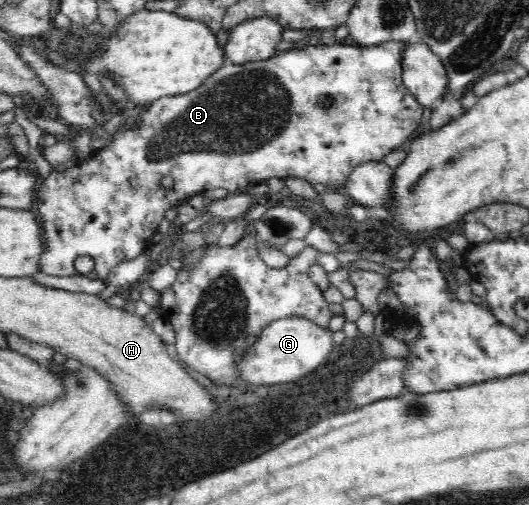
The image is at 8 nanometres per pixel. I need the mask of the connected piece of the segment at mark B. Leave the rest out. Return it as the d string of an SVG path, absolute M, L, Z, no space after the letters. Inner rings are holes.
M346 41L331 47L322 44L316 45L316 47L308 45L305 48L284 50L274 54L274 57L270 57L266 61L251 61L243 64L229 62L217 69L216 73L212 73L198 89L179 96L160 97L150 104L142 105L140 113L137 113L138 123L135 126L122 125L103 150L93 151L89 157L78 160L77 165L64 172L58 173L54 170L46 180L39 182L36 199L43 221L42 229L44 229L44 251L40 255L40 271L58 277L78 276L81 274L74 268L74 260L81 255L90 255L95 265L87 276L92 279L106 280L112 267L140 257L149 247L153 246L152 237L157 233L160 221L164 219L166 211L170 207L179 206L182 201L194 197L197 193L205 193L208 189L222 187L229 193L234 191L235 194L244 194L247 193L249 187L266 183L274 178L284 181L290 178L300 178L312 186L321 183L328 187L342 189L356 167L362 163L368 163L368 161L383 161L388 153L392 153L394 149L404 145L410 135L416 131L416 127L420 125L423 107L404 85L402 77L401 57L403 49L407 45L408 43L404 42L388 41L380 45L362 47L352 41ZM324 97L333 99L329 108L326 108L322 103ZM166 176L170 176L174 180L173 187L170 189L164 188L161 183Z

